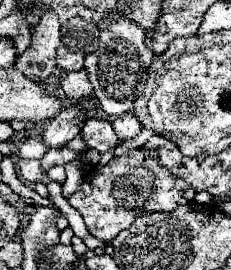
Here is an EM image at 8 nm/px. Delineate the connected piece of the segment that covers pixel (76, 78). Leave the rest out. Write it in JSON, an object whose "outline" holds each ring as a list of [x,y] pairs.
{"outline":[[[80,69],[76,73],[66,73],[66,77],[62,77],[60,85],[62,85],[66,97],[76,103],[82,103],[92,97],[92,85],[88,81],[86,69]]]}

